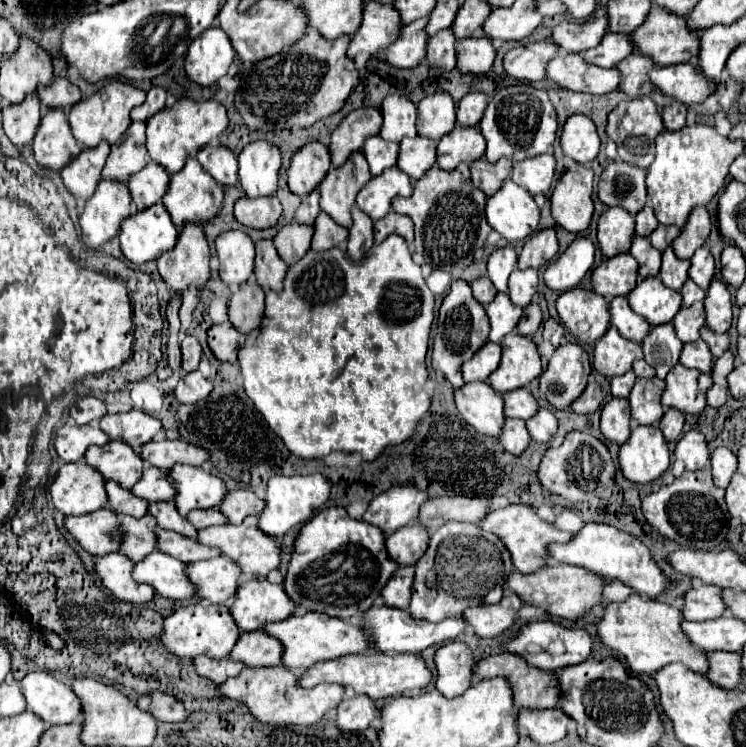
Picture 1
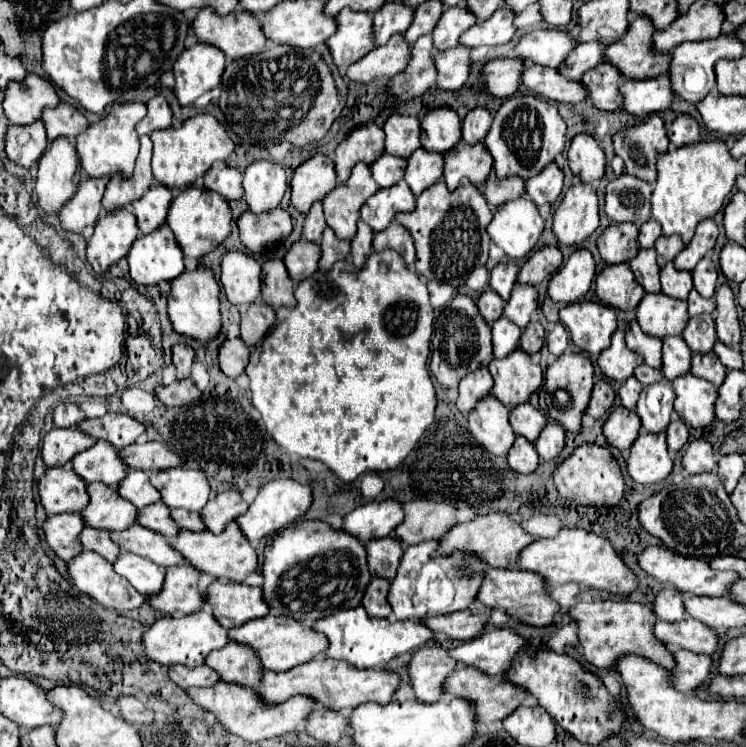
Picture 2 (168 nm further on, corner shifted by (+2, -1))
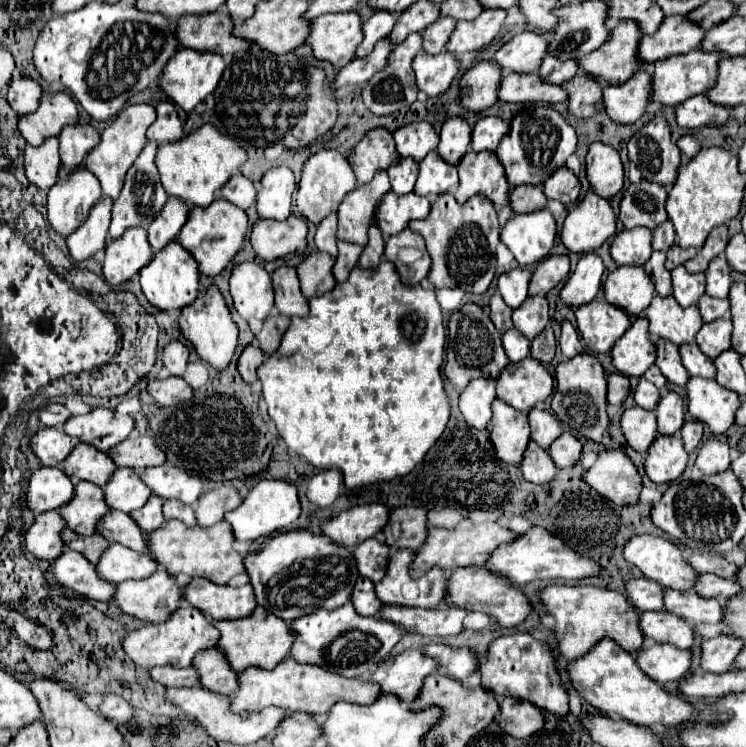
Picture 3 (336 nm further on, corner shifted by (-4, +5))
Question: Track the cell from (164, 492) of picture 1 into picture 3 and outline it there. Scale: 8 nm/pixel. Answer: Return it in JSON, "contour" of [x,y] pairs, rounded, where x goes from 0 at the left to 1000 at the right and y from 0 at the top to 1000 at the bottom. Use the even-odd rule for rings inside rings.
{"contour":[[[172,625],[155,628],[139,652],[142,676],[147,681],[166,684],[166,687],[177,687],[180,681],[188,681],[201,663],[204,663],[204,657]]]}

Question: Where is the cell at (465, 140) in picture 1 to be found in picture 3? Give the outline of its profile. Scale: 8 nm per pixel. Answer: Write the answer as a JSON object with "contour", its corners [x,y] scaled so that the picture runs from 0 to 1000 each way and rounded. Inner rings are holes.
{"contour":[[[627,202],[625,210],[614,221],[617,248],[609,258],[614,272],[625,272],[635,261],[649,261],[673,282],[673,277],[684,274],[684,248],[676,237],[676,226],[662,205]]]}

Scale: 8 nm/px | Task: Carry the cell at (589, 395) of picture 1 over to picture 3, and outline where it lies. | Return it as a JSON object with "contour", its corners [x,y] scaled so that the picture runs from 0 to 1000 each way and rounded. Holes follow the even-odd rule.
{"contour":[[[834,499],[815,502],[815,542],[834,542],[845,526],[845,510]]]}

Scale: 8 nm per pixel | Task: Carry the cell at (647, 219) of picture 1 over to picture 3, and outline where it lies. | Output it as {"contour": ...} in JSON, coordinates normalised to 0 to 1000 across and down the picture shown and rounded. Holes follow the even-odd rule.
{"contour":[[[890,296],[877,307],[877,323],[874,323],[877,336],[895,336],[903,325],[906,325],[906,312],[901,296]]]}

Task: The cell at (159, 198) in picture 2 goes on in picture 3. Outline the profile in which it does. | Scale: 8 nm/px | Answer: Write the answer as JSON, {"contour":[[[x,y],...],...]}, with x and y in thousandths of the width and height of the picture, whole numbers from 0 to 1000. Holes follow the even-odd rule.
{"contour":[[[233,264],[225,266],[225,272],[220,274],[220,280],[212,285],[212,290],[204,296],[198,307],[198,323],[206,339],[217,336],[228,323],[239,317],[241,307],[252,296],[252,285],[255,285],[255,277],[249,272]]]}

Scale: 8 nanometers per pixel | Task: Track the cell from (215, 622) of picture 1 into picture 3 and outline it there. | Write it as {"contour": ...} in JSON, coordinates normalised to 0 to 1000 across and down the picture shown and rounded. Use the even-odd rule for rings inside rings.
{"contour":[[[249,805],[220,831],[220,834],[201,834],[188,842],[172,845],[164,855],[166,874],[188,893],[204,896],[212,890],[233,890],[233,893],[255,893],[260,877],[271,869],[282,869],[292,858],[292,842],[276,829],[268,815],[260,815]]]}

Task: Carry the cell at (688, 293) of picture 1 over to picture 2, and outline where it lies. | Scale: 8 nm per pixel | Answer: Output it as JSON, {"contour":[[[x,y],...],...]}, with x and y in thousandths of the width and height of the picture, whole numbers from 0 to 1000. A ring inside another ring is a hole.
{"contour":[[[933,387],[925,390],[925,398],[922,398],[922,419],[925,424],[933,424],[938,419],[954,419],[957,416],[957,400],[944,400],[933,392]]]}

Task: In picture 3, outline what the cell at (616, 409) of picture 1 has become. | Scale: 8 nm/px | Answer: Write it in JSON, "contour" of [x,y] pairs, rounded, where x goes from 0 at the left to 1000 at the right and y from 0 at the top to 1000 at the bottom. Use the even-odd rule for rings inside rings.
{"contour":[[[855,542],[836,550],[831,569],[834,569],[834,580],[842,596],[855,606],[866,606],[866,601],[874,596],[877,585],[882,582],[879,580],[879,556]]]}

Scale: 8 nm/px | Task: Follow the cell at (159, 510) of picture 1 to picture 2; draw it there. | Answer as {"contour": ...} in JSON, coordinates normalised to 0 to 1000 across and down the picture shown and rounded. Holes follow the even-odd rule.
{"contour":[[[217,671],[212,673],[204,673],[193,681],[185,681],[185,695],[182,700],[204,708],[204,711],[212,711],[217,714],[220,719],[225,719],[225,724],[236,722],[236,716],[241,714],[241,708],[236,705],[236,700],[231,700],[231,692],[228,692],[228,681],[220,679]]]}

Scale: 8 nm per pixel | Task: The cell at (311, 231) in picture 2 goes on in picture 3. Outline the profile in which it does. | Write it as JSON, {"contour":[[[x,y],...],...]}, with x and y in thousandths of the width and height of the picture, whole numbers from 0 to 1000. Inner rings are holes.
{"contour":[[[445,285],[445,288],[440,288],[440,290],[426,301],[426,309],[424,309],[424,331],[426,331],[426,336],[442,339],[445,344],[453,341],[450,309],[453,309],[453,290],[450,290],[450,285]]]}

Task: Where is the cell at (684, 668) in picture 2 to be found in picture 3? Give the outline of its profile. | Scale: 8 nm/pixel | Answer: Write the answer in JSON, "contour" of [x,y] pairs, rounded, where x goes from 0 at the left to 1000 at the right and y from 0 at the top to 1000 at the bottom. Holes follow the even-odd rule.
{"contour":[[[863,863],[853,874],[855,893],[879,914],[890,917],[895,912],[912,912],[925,896],[925,871],[909,869],[903,863]]]}

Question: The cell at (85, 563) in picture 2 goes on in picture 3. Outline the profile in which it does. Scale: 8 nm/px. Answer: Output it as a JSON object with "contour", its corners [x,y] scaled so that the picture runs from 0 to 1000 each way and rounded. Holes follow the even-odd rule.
{"contour":[[[83,735],[83,743],[70,754],[72,783],[86,786],[97,799],[147,805],[153,797],[153,783],[137,778],[129,770],[129,762],[115,746],[94,735]]]}

